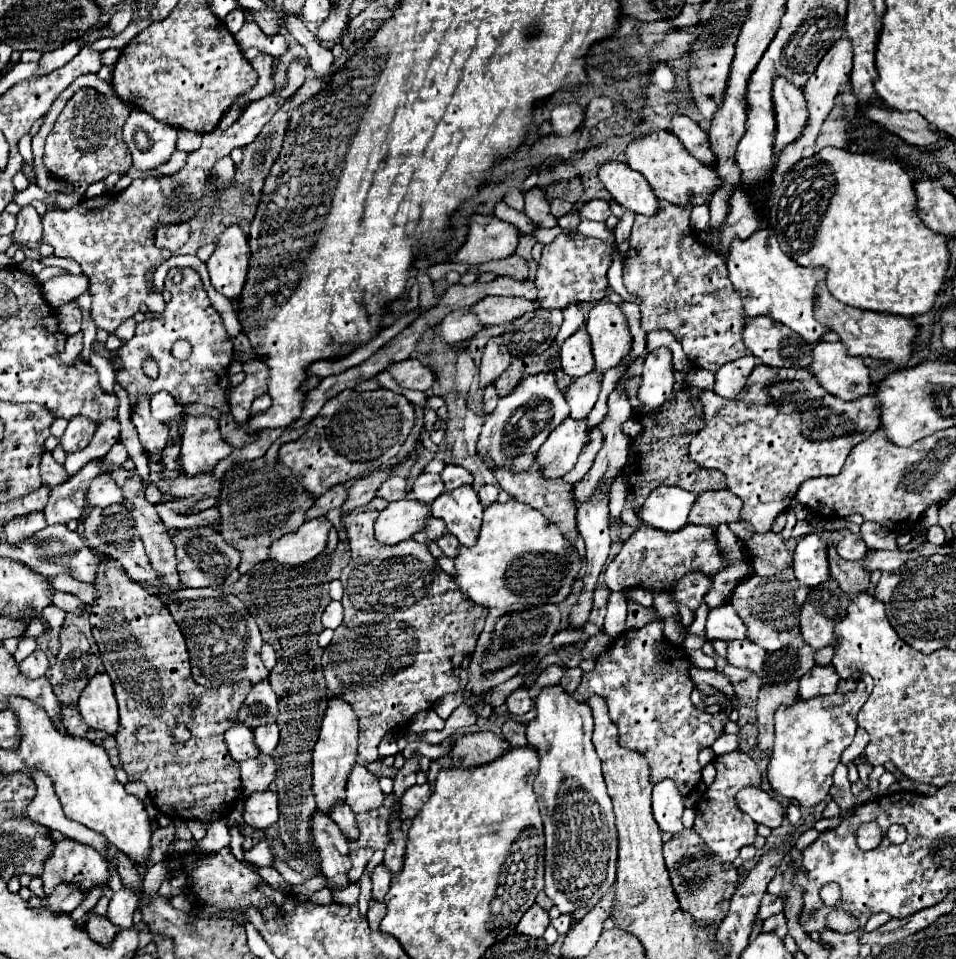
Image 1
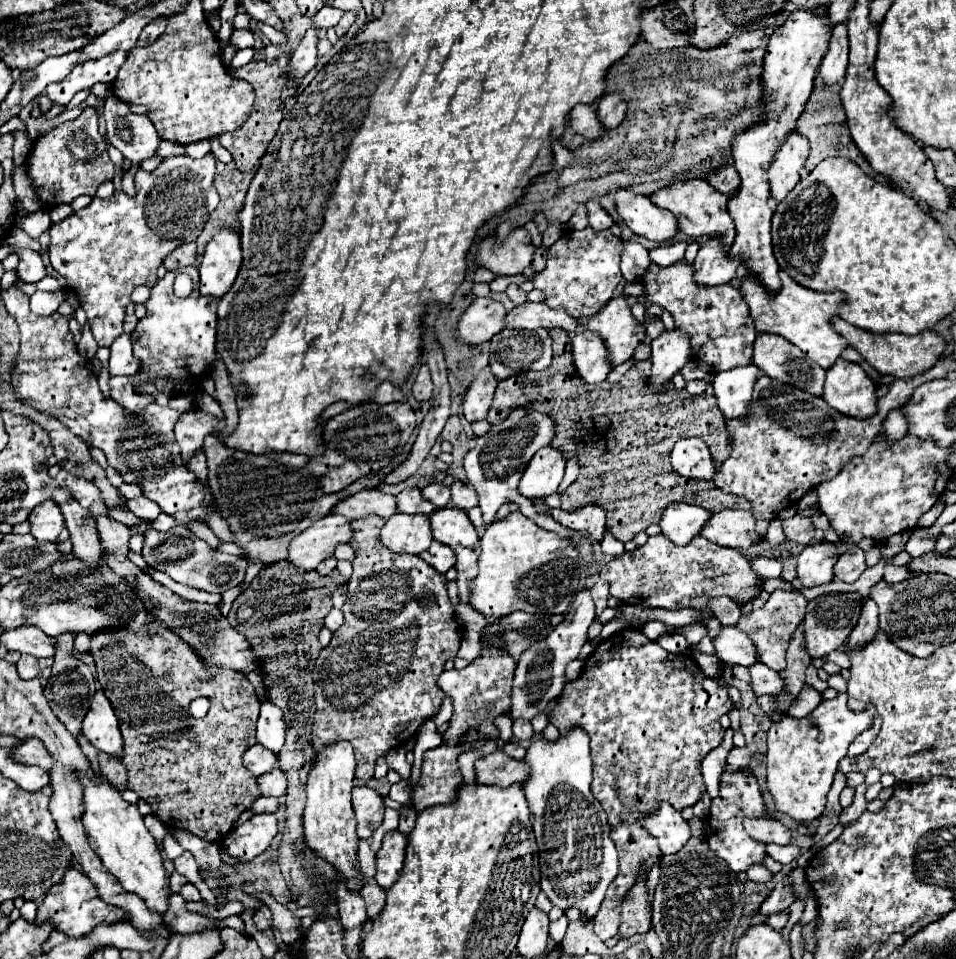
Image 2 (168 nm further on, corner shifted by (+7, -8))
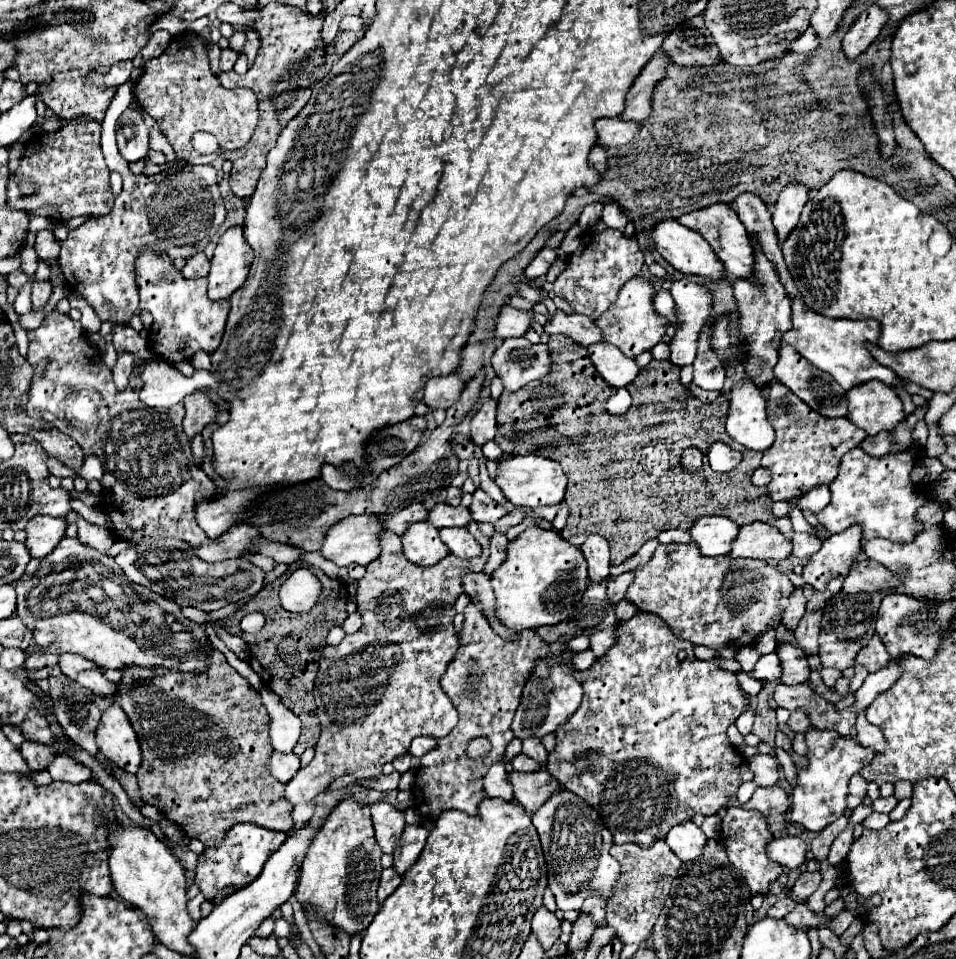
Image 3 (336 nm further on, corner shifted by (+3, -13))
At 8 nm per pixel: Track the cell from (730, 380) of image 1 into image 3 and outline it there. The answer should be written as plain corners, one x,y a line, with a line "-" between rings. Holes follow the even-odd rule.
741,377
731,391
727,433
733,441
751,451
765,451
775,441
775,431
765,411
765,399
749,377

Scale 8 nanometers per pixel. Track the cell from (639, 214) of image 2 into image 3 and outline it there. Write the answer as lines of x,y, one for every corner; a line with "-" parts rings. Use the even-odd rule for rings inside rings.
671,219
663,221
651,231
651,237
655,241
657,251
683,275
695,275
695,277
703,277
703,279
709,279
709,281
721,281
721,279
727,277
723,263
717,259
715,251
709,247
709,243
699,233
683,227
681,223
671,221

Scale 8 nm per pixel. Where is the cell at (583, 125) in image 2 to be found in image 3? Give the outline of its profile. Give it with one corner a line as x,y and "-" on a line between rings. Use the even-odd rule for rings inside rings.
619,117
613,119
599,119
595,123
597,135
599,135
599,143
603,147
621,147
625,143
629,143
629,139
633,139
633,135
637,135
637,131
641,129
641,123
633,123
633,121
621,121

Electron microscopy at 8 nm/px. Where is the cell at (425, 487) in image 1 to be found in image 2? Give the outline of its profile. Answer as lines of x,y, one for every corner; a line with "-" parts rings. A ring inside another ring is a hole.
431,482
431,484
427,484
421,492
423,492
423,498
425,498
425,500
431,500
437,508
447,506
449,500
451,500
451,492
449,492
449,488
443,486
443,484
439,484
439,482

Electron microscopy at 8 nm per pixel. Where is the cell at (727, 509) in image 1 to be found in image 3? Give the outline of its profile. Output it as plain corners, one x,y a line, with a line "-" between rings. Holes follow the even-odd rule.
757,521
741,527
729,555
761,561
783,561
791,555
791,551
793,551
791,541
783,537
775,525

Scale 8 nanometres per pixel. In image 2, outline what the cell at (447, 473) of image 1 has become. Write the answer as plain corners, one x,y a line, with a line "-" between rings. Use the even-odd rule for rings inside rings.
455,480
455,482
449,486
449,490
451,490
451,502
453,502
457,508
469,510
469,508
477,506
477,494
475,494
473,486

